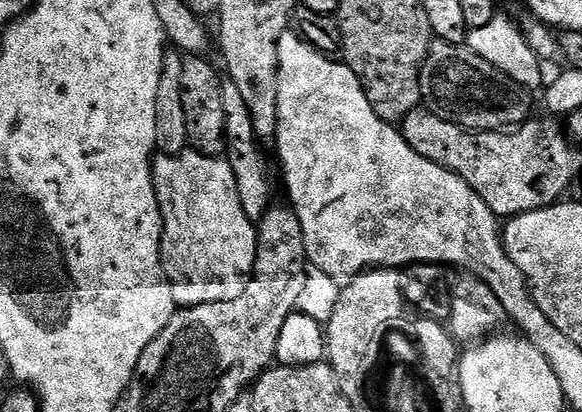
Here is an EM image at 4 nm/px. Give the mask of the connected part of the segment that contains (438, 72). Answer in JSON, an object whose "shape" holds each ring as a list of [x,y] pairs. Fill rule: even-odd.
{"shape":[[[433,40],[430,50],[422,64],[420,71],[420,91],[422,92],[422,105],[431,109],[440,119],[448,123],[456,123],[465,129],[472,129],[480,133],[495,131],[510,131],[531,120],[534,101],[531,90],[517,85],[508,75],[499,73],[480,55],[476,55],[465,44],[453,45],[447,41]]]}

